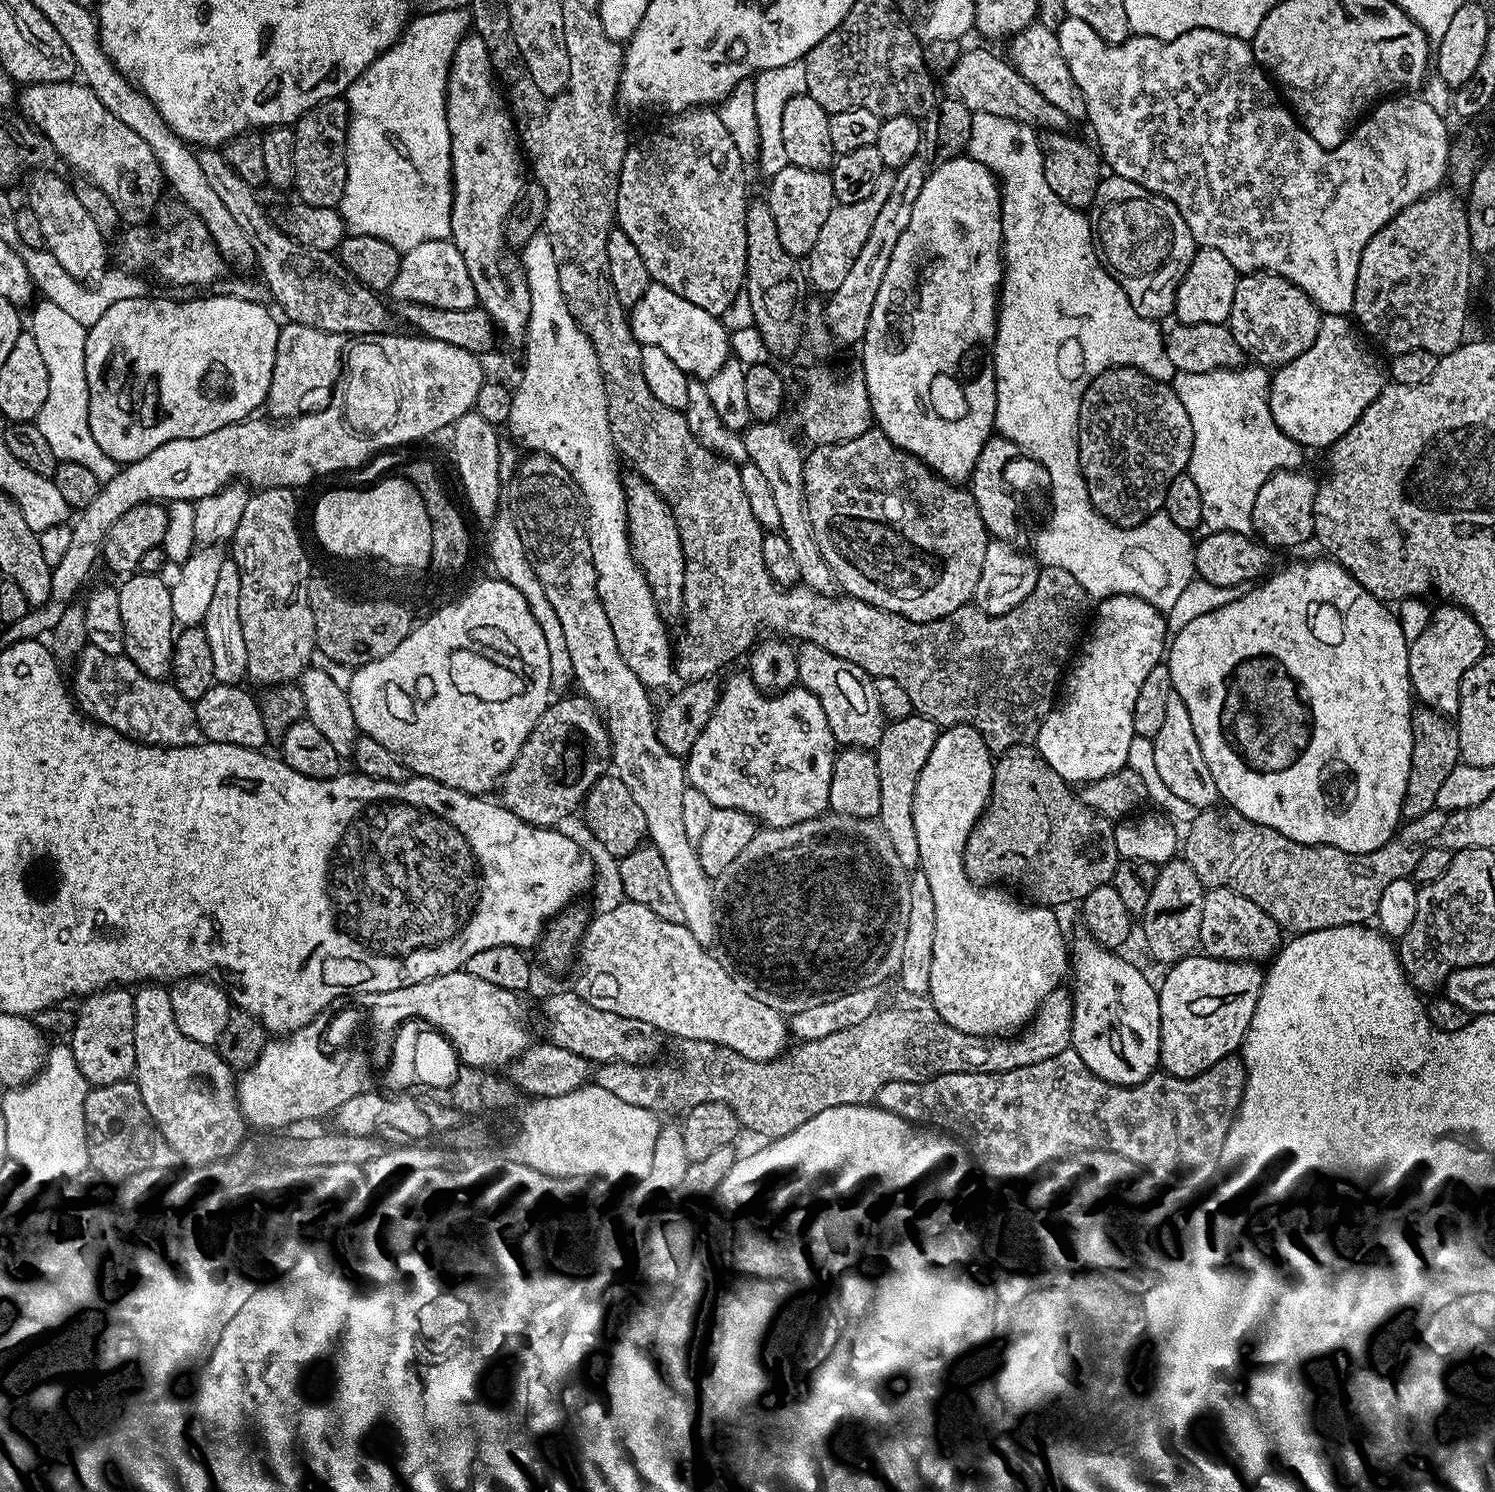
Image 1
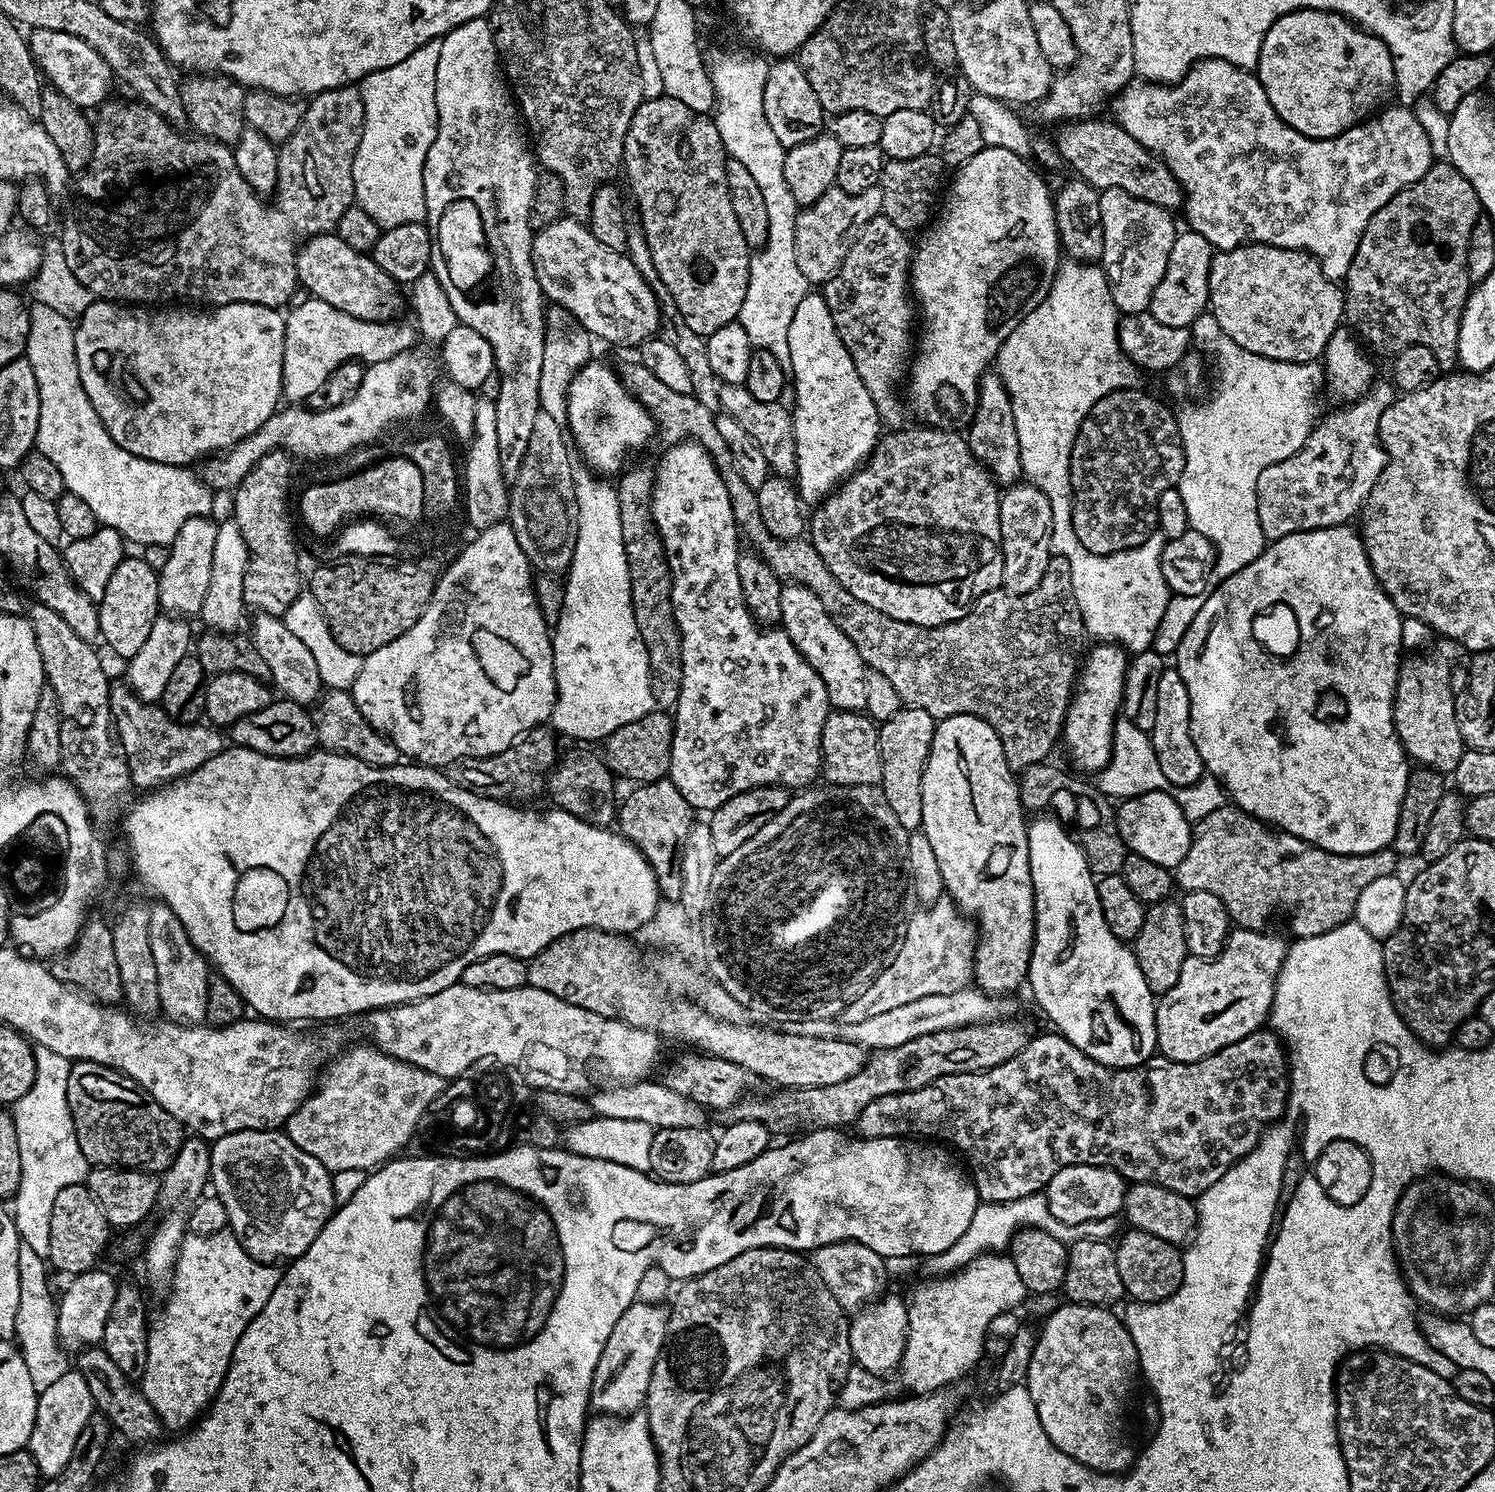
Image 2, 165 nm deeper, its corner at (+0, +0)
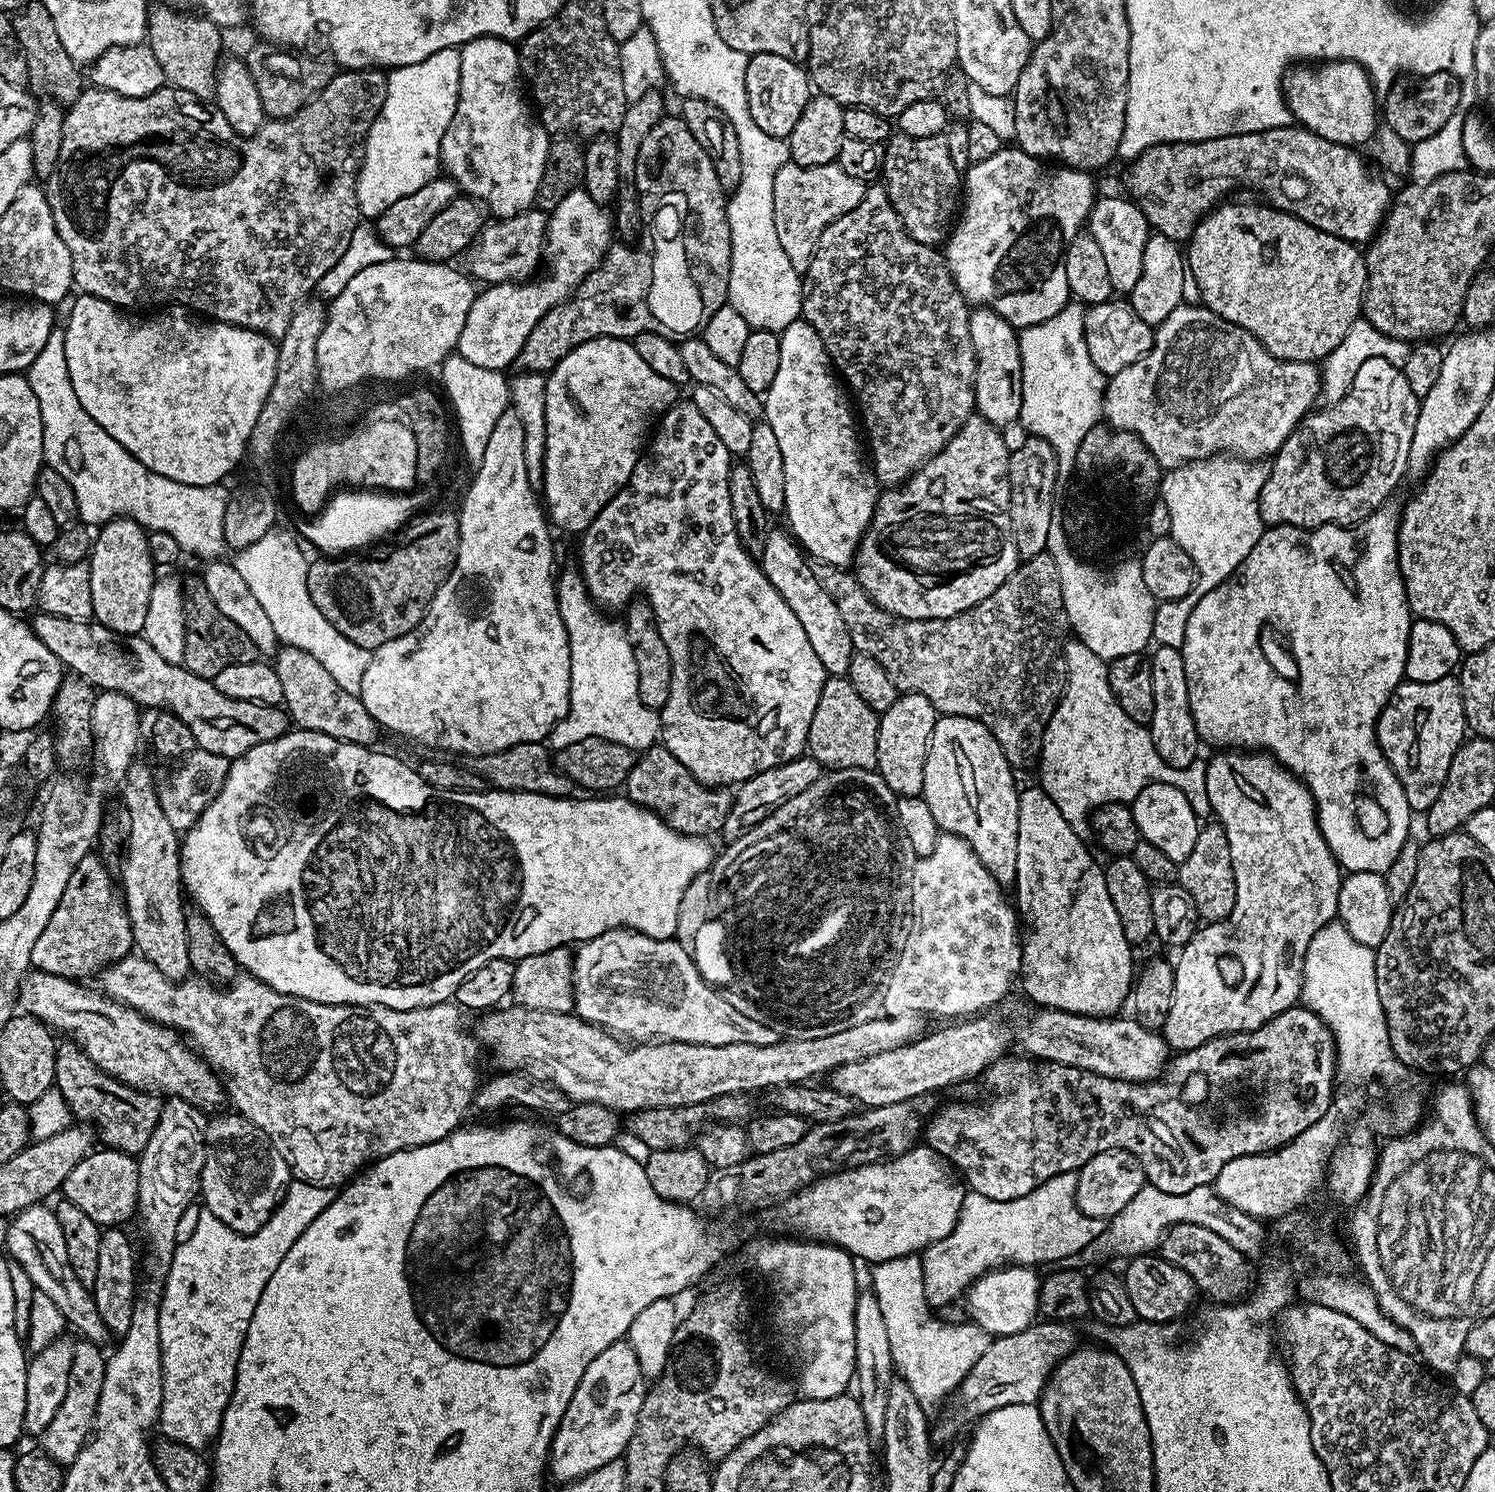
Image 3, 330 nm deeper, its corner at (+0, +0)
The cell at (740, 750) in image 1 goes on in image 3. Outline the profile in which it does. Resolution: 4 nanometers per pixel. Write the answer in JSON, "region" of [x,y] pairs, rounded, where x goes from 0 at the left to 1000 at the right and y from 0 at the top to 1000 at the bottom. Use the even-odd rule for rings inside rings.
{"region":[[[453,273],[447,279],[441,284],[441,286],[437,290],[437,294],[433,298],[433,302],[424,312],[424,318],[421,318],[421,323],[411,334],[411,336],[407,341],[395,352],[396,360],[392,364],[393,377],[395,383],[402,389],[407,391],[422,392],[425,385],[429,383],[433,386],[433,391],[435,392],[438,399],[438,408],[440,414],[443,417],[443,422],[445,425],[445,430],[448,430],[449,436],[449,462],[445,468],[443,475],[440,477],[440,496],[444,498],[443,503],[459,519],[462,519],[462,523],[470,531],[474,533],[482,534],[485,531],[492,530],[492,528],[502,524],[502,521],[507,521],[507,519],[512,519],[512,516],[520,516],[526,513],[530,513],[538,509],[541,506],[542,492],[544,487],[544,481],[547,480],[549,475],[550,468],[555,458],[555,454],[553,446],[544,436],[544,430],[542,430],[542,425],[536,420],[536,417],[528,409],[522,399],[516,394],[513,388],[506,381],[504,381],[491,357],[491,336],[488,336],[488,326],[491,321],[490,317],[490,309],[487,305],[486,299],[483,299],[480,291],[475,288],[472,280],[466,276],[465,273]]]}

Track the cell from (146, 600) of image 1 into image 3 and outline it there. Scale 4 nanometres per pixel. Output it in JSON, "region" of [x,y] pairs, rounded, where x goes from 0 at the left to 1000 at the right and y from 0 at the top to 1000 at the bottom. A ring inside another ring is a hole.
{"region":[[[85,347],[73,349],[64,357],[58,377],[60,382],[60,401],[64,418],[82,426],[96,424],[98,408],[100,407],[100,395],[106,388],[106,381],[102,377],[99,368],[99,357],[94,351]]]}

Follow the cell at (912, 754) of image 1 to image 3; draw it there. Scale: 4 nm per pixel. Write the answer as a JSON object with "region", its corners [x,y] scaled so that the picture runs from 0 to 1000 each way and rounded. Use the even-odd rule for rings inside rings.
{"region":[[[603,466],[589,481],[589,521],[602,537],[617,536],[619,529],[619,513],[626,490],[626,474],[616,466]]]}

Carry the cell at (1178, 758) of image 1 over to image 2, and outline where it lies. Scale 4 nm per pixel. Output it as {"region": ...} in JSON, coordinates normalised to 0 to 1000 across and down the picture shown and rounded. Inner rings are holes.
{"region":[[[779,447],[775,456],[775,479],[769,494],[775,513],[785,529],[796,527],[807,519],[804,505],[801,505],[801,500],[799,500],[799,495],[796,492],[796,465],[793,462],[793,457],[791,457],[791,452],[788,452],[786,447]]]}

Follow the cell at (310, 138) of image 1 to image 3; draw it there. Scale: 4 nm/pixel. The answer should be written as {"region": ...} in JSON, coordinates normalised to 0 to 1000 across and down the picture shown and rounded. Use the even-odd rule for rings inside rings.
{"region":[[[250,46],[225,48],[224,50],[223,50],[222,54],[219,56],[211,65],[209,67],[205,67],[202,71],[202,74],[199,74],[199,76],[192,78],[190,80],[177,80],[177,83],[169,91],[161,91],[155,86],[154,82],[151,82],[151,79],[148,79],[148,76],[145,75],[144,72],[132,67],[130,64],[126,64],[122,59],[110,58],[106,59],[103,63],[98,63],[95,66],[84,66],[78,62],[72,62],[68,59],[62,58],[60,58],[58,60],[54,62],[52,68],[45,70],[43,76],[43,84],[41,84],[41,101],[39,103],[39,109],[36,111],[36,114],[31,122],[33,141],[36,143],[36,151],[39,151],[39,157],[41,160],[41,162],[44,162],[44,168],[47,168],[47,173],[48,174],[48,186],[50,192],[52,194],[54,193],[53,195],[54,196],[68,200],[71,202],[77,204],[78,206],[81,208],[99,208],[101,207],[99,206],[101,204],[110,204],[107,205],[120,205],[124,208],[128,208],[129,210],[133,210],[140,215],[167,220],[171,223],[175,223],[177,225],[180,225],[180,227],[186,229],[189,227],[189,224],[191,223],[191,220],[194,217],[195,212],[197,210],[198,206],[200,206],[201,202],[208,196],[206,195],[207,195],[208,193],[232,170],[233,166],[235,164],[235,158],[238,155],[238,149],[241,149],[242,145],[241,144],[241,139],[238,135],[238,119],[241,117],[241,110],[243,109],[243,97],[246,94],[246,88],[247,87],[249,80],[250,79],[250,76],[253,72],[254,52],[255,49]]]}

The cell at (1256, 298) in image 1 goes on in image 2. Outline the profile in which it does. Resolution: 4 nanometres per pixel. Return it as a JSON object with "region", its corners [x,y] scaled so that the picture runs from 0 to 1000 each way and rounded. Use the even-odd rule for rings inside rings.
{"region":[[[831,164],[827,166],[823,166],[819,169],[814,168],[811,171],[809,176],[809,192],[808,192],[808,206],[809,210],[815,216],[815,218],[817,218],[817,221],[820,224],[823,224],[823,227],[825,227],[825,229],[829,233],[830,236],[838,236],[844,240],[849,240],[850,241],[857,241],[858,243],[866,243],[866,244],[876,244],[882,242],[888,235],[888,231],[890,228],[894,219],[898,217],[899,212],[899,193],[896,190],[890,186],[887,186],[887,184],[884,184],[883,176],[880,175],[875,169],[869,169],[865,166],[856,166],[855,165],[849,165],[849,164]]]}

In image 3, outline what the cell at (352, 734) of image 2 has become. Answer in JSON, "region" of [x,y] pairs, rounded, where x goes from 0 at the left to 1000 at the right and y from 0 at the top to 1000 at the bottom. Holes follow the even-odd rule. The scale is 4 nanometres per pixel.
{"region":[[[188,434],[184,438],[183,447],[189,456],[189,474],[199,489],[218,492],[232,499],[242,499],[252,503],[258,501],[260,496],[258,486],[249,481],[240,466],[229,462],[223,453],[208,438],[205,438],[205,436]]]}

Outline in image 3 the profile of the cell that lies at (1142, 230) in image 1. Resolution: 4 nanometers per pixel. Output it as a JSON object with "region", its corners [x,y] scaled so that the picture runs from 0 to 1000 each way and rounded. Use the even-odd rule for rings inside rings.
{"region":[[[739,127],[731,133],[726,149],[732,160],[734,160],[734,165],[740,175],[742,196],[746,200],[757,199],[759,192],[761,192],[761,186],[764,186],[764,178],[767,178],[767,165],[769,165],[769,160],[772,158],[767,143],[756,138],[756,135],[753,135],[746,129]]]}

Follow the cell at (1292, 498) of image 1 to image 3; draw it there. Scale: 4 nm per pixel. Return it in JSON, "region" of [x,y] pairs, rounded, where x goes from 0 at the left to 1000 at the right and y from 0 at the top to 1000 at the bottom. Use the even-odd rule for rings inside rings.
{"region":[[[916,240],[907,251],[904,263],[898,269],[881,275],[880,279],[870,290],[868,295],[864,295],[859,300],[854,314],[843,321],[841,328],[841,343],[843,349],[849,355],[869,354],[877,355],[885,351],[906,352],[910,349],[920,346],[924,342],[923,337],[928,332],[928,329],[936,322],[944,300],[947,298],[947,287],[950,284],[951,271],[936,244],[927,240]]]}

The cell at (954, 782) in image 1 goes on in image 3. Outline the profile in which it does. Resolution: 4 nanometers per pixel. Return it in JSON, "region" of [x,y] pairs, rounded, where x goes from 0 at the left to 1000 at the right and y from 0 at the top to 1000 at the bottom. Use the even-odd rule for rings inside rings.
{"region":[[[640,477],[627,482],[621,505],[618,536],[625,546],[625,551],[627,551],[629,560],[638,562],[636,564],[642,566],[645,573],[660,583],[666,595],[667,601],[677,605],[682,602],[682,523],[684,520],[678,513],[676,504],[670,500],[668,492],[660,484]]]}

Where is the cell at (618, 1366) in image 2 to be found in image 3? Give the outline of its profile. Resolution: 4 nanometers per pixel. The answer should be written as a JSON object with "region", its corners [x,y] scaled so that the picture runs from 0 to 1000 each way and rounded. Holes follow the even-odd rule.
{"region":[[[413,899],[402,903],[386,925],[369,966],[369,987],[381,988],[395,985],[419,973],[433,927],[421,900]]]}

